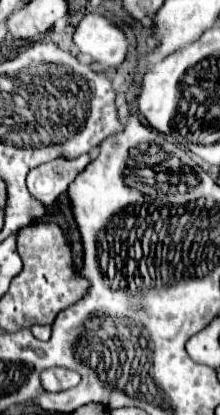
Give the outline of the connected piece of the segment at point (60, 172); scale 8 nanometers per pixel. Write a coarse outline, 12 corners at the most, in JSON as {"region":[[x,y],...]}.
{"region":[[90,156],[52,160],[28,172],[28,190],[52,204]]}

